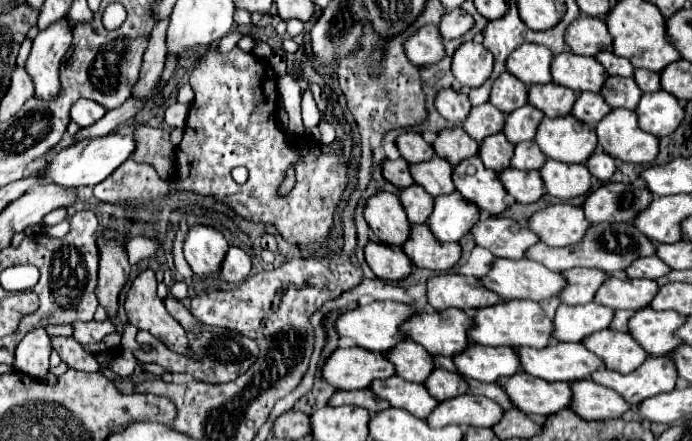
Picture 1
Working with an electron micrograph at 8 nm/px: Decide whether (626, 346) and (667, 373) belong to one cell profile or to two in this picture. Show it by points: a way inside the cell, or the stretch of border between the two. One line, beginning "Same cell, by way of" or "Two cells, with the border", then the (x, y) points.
Two cells, with the border (605, 368), (620, 372), (621, 374), (630, 374), (639, 368), (647, 358)

